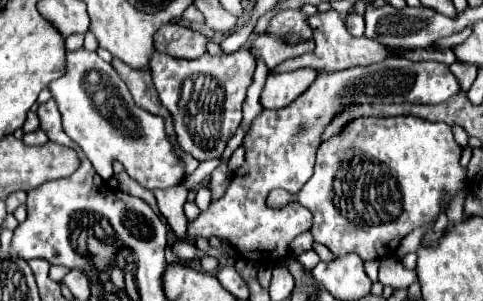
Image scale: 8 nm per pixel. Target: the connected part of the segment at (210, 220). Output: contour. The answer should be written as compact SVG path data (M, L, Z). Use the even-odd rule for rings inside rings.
M388 58L370 66L354 66L350 70L334 74L318 74L314 84L296 98L296 102L280 110L264 110L250 126L250 132L244 138L246 148L246 170L244 166L232 174L232 182L226 194L212 202L206 212L202 212L194 222L188 222L186 240L174 244L174 254L188 262L196 256L194 236L216 236L228 238L232 248L246 260L258 264L274 264L288 254L288 244L304 230L312 226L312 214L298 202L290 202L282 208L270 208L266 198L270 190L282 188L290 194L296 194L312 176L316 148L320 146L320 134L326 124L342 110L344 104L366 104L366 102L384 102L384 104L442 104L462 88L440 62L412 62L406 58Z

